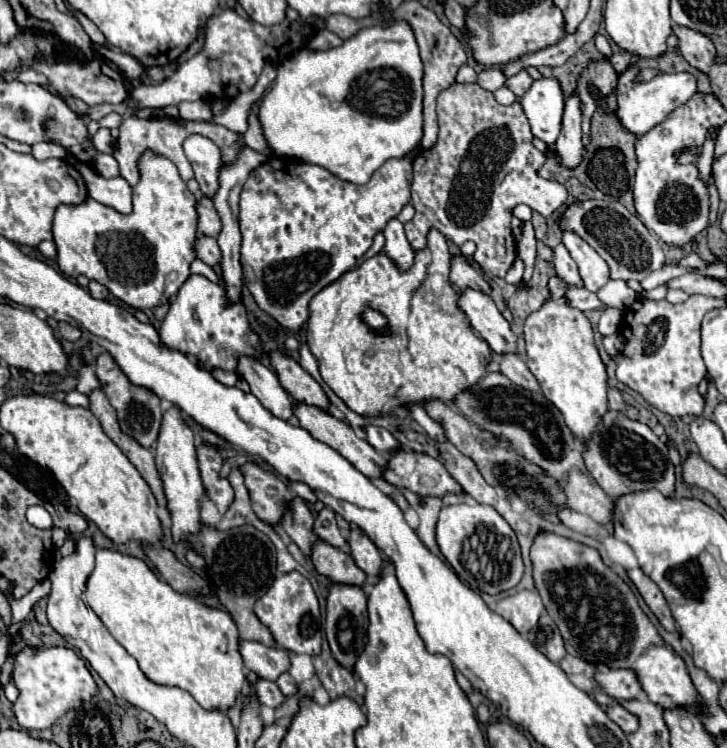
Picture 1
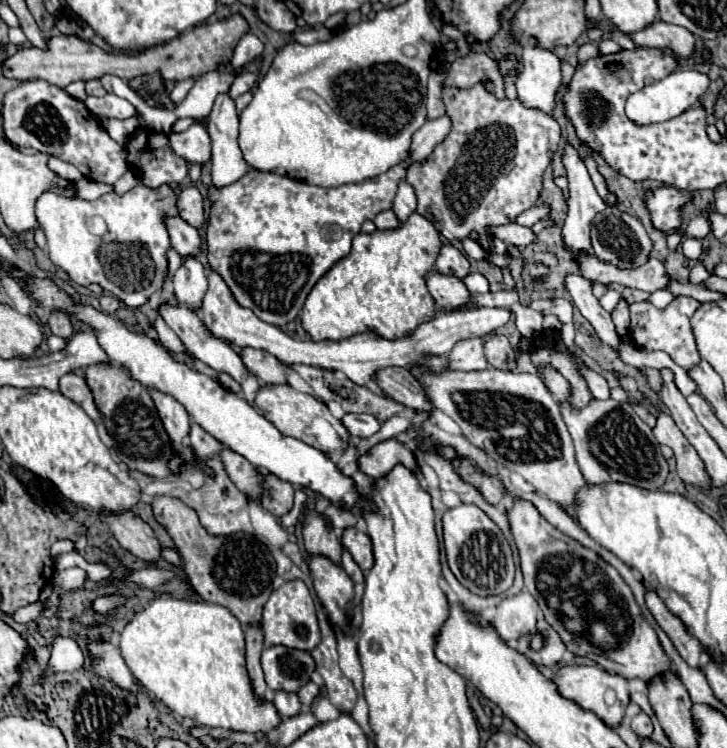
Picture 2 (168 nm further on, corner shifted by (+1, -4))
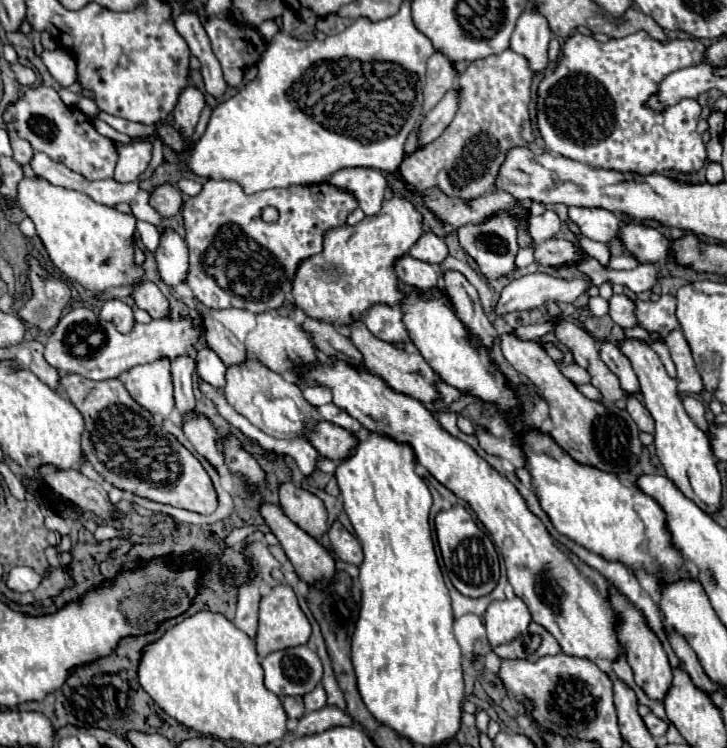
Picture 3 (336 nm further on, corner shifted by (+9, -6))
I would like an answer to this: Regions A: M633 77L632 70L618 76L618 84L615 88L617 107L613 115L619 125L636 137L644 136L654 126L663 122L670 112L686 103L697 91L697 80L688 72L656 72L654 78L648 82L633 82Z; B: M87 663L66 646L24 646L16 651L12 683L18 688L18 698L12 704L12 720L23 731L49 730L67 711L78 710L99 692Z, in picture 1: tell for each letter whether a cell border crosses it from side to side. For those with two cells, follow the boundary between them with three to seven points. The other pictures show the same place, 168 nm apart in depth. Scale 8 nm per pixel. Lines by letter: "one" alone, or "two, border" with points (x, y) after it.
A: one
B: one

